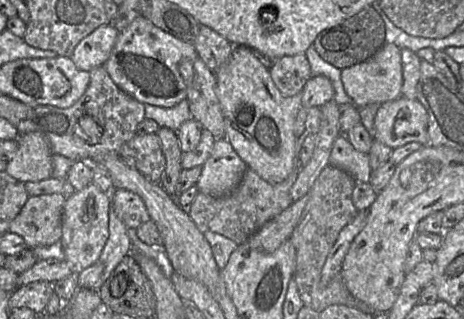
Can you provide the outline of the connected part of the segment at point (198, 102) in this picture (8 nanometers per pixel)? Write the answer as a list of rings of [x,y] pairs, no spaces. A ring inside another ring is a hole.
[[[197,57],[195,60],[183,59],[179,64],[179,72],[187,86],[187,99],[191,118],[212,133],[215,141],[225,139],[225,126],[222,108],[216,94],[216,75],[207,65]]]

